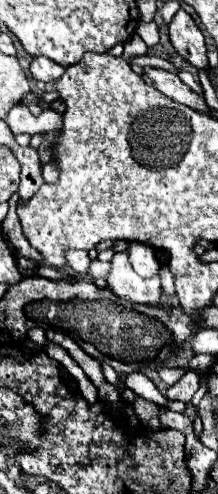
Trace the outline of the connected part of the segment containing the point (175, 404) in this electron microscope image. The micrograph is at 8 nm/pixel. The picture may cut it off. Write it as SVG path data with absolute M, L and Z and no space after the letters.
M133 372L124 377L126 387L131 389L137 397L151 400L160 406L168 406L168 409L181 412L185 404L178 401L169 401L162 395L155 385L141 372Z

